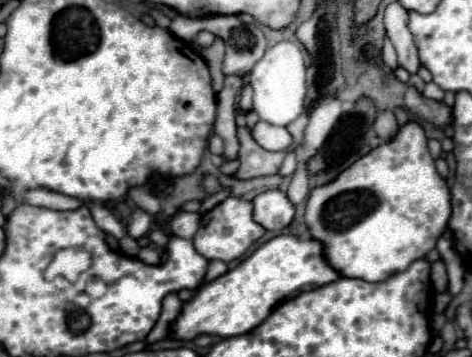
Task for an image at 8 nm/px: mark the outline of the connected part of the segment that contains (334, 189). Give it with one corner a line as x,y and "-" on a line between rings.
407,122
395,138
347,166
329,184
311,190
305,226
311,238
325,242
329,262
341,270
341,278
381,282
435,248
451,216
449,198
449,186
435,170
421,124

